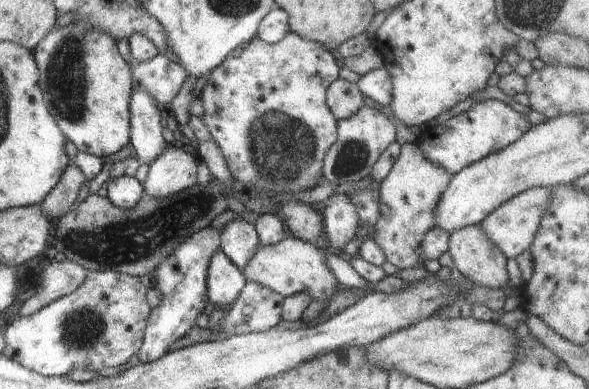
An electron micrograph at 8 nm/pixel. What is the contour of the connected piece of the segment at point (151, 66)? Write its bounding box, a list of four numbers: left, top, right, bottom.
[130,55,188,104]

